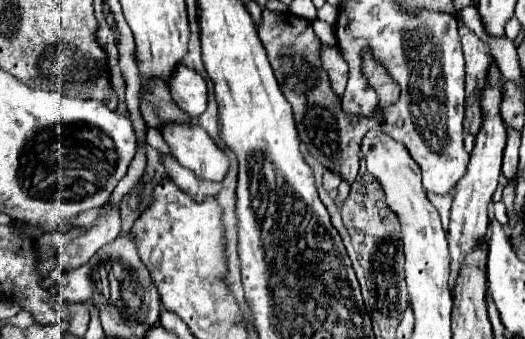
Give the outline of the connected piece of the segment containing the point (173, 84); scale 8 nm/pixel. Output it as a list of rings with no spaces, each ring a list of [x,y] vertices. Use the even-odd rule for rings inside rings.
[[[180,65],[168,87],[176,105],[192,119],[198,119],[206,111],[206,81],[196,71]]]

